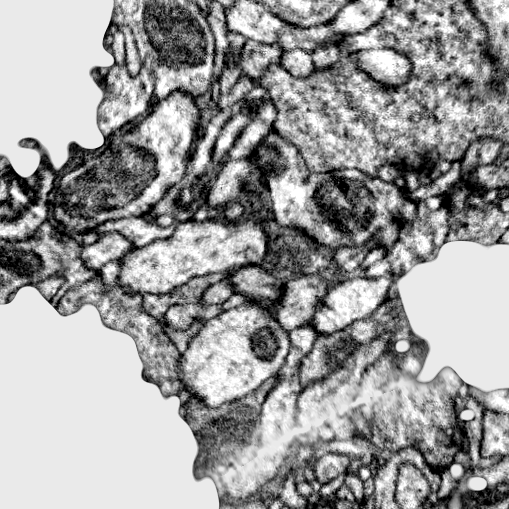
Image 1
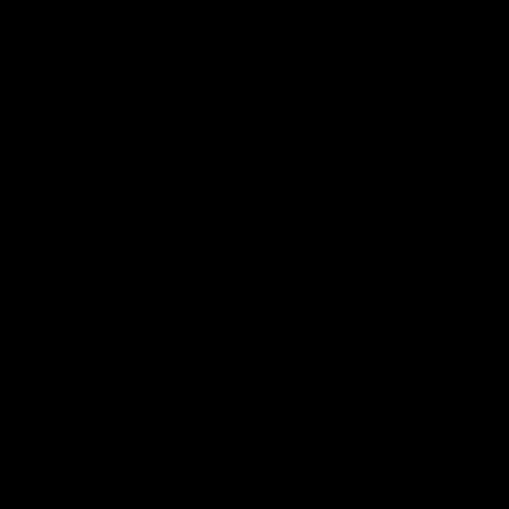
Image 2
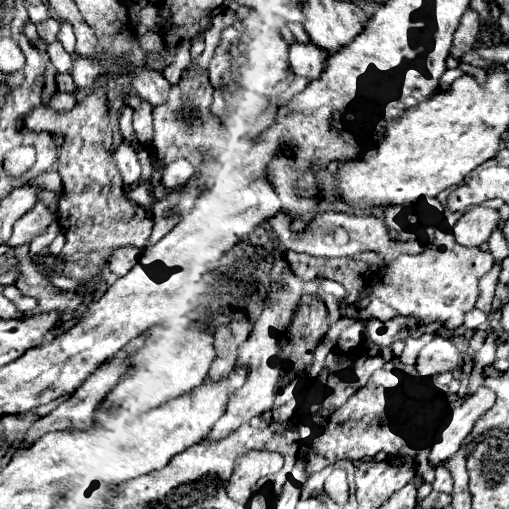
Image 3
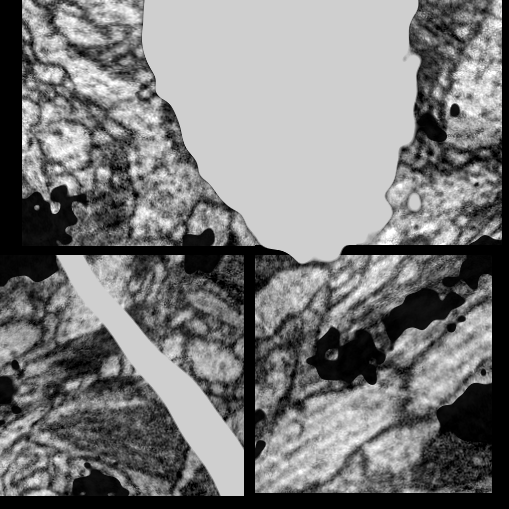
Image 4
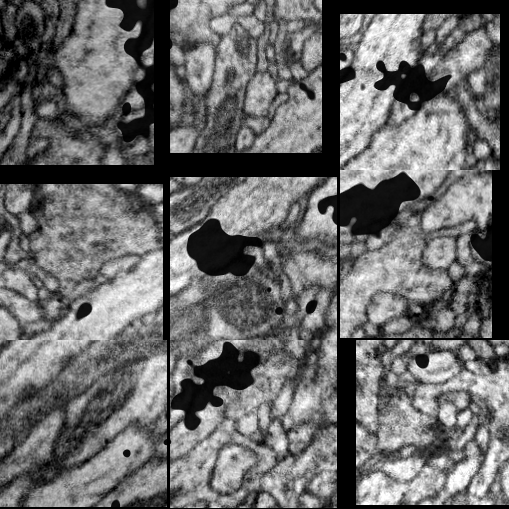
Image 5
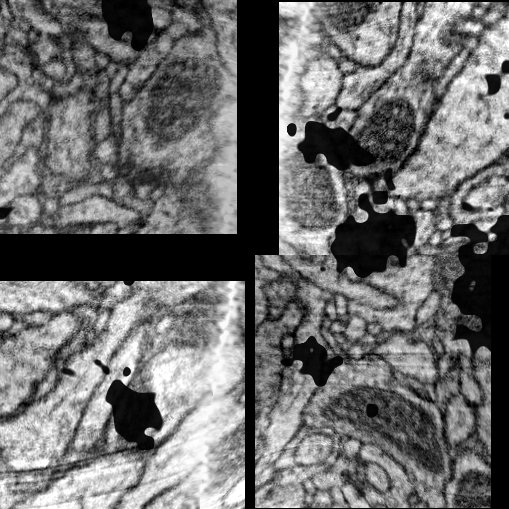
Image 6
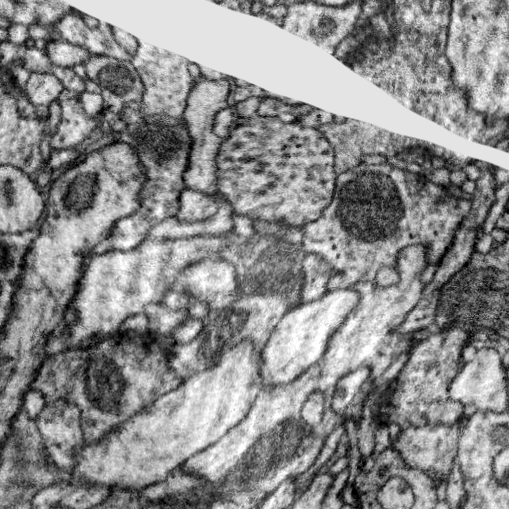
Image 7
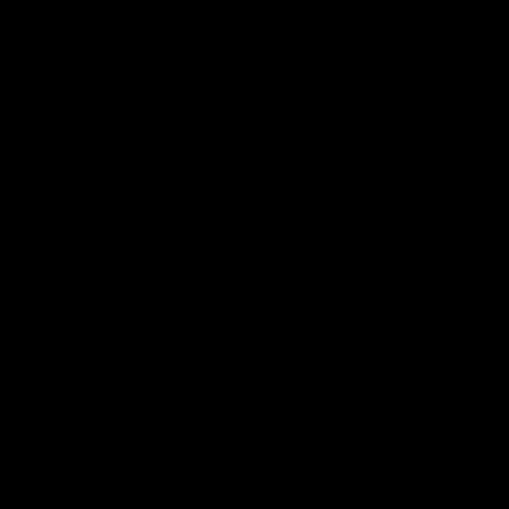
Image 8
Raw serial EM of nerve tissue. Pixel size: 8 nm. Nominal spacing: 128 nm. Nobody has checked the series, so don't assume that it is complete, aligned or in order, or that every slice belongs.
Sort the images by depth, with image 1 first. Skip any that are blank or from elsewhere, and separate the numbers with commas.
1, 7, 4, 6, 3, 5

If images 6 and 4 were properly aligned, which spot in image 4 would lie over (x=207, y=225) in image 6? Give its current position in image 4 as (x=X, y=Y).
(x=245, y=239)

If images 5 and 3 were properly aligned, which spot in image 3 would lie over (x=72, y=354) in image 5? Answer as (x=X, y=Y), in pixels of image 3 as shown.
(x=72, y=375)

